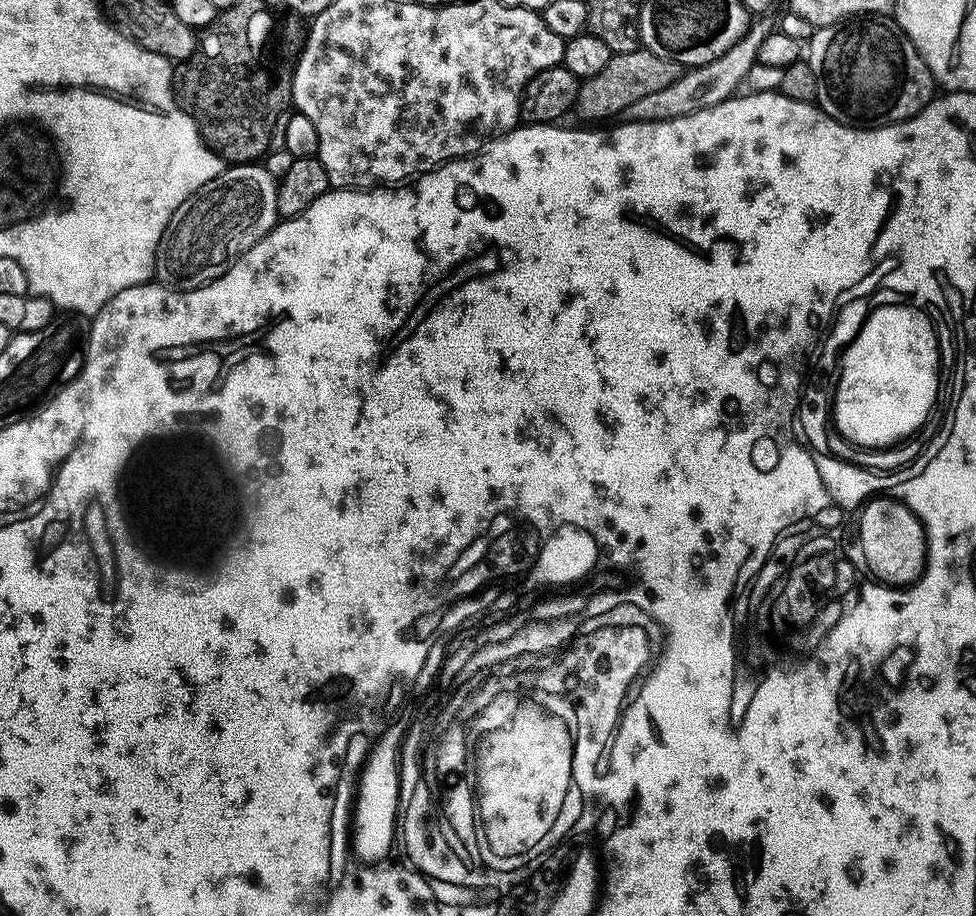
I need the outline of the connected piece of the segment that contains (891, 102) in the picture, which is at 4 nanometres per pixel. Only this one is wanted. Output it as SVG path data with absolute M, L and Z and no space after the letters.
M860 18L855 22L844 22L831 28L818 28L806 44L806 59L818 78L818 94L815 103L830 118L850 128L881 128L897 124L917 116L937 95L938 85L928 63L910 42L910 38L895 27L875 24L875 19Z

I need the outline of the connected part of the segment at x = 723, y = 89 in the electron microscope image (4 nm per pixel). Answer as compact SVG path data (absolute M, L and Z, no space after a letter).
M755 34L740 40L714 62L703 66L693 67L685 71L675 83L666 90L658 90L655 94L650 94L646 101L646 118L650 122L662 122L663 120L673 120L682 118L686 114L694 114L703 108L713 108L722 102L731 100L733 96L741 91L742 85L747 81L751 68L758 63L756 55L761 37Z

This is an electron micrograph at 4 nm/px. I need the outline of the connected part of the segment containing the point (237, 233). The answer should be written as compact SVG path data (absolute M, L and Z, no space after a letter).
M259 163L225 167L213 180L206 182L206 186L199 188L189 200L182 202L178 210L174 210L160 240L160 249L156 251L155 279L169 288L187 290L199 288L200 285L209 284L223 276L233 260L237 260L243 252L253 248L267 232L276 227L276 185L274 177Z

